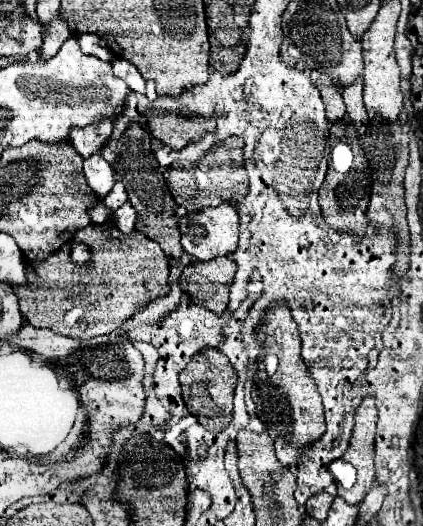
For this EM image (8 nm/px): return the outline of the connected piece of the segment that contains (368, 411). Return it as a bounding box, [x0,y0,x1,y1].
[339,397,377,505]

